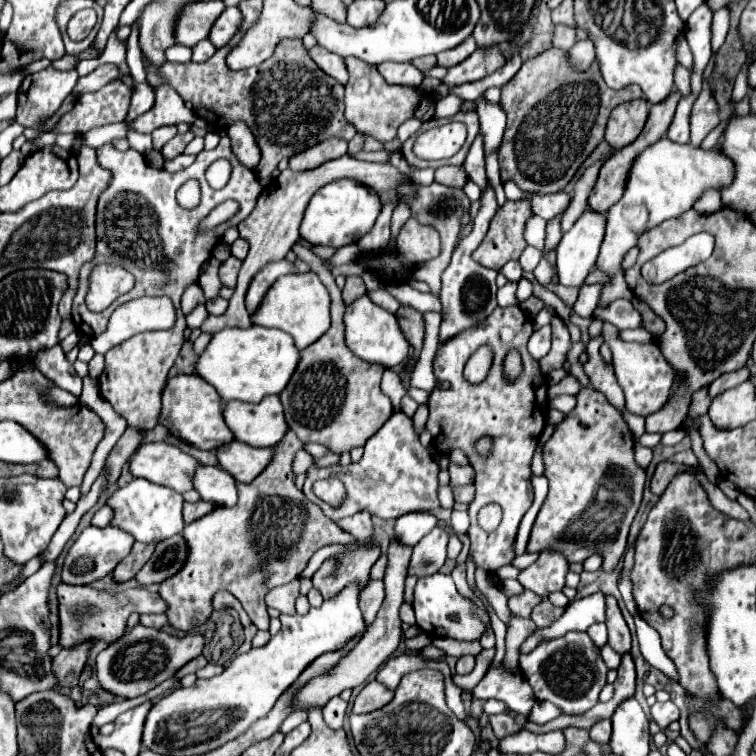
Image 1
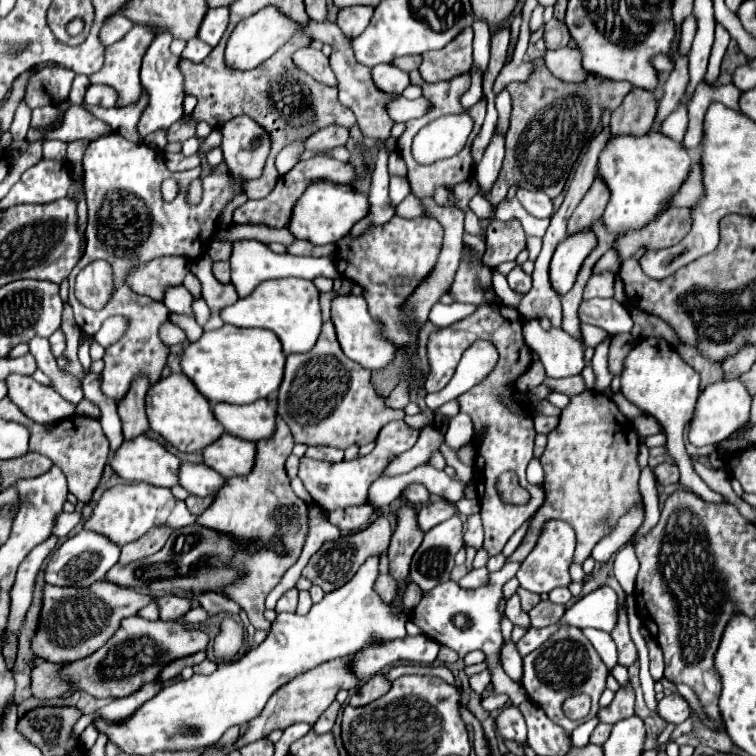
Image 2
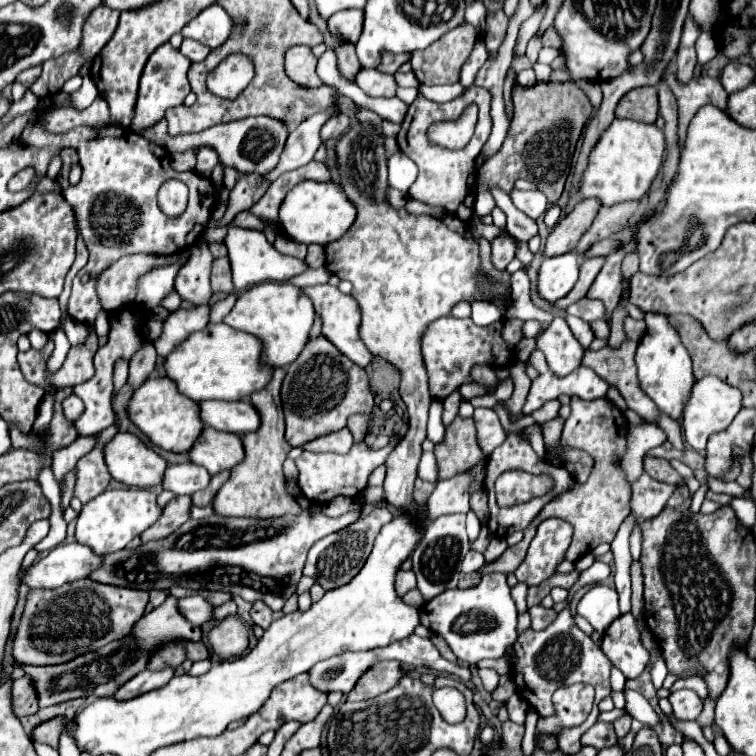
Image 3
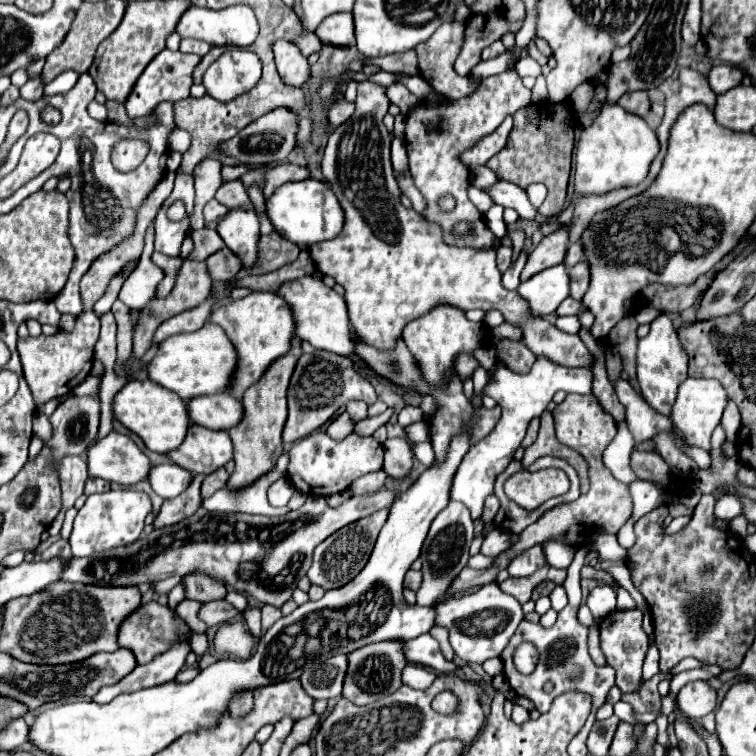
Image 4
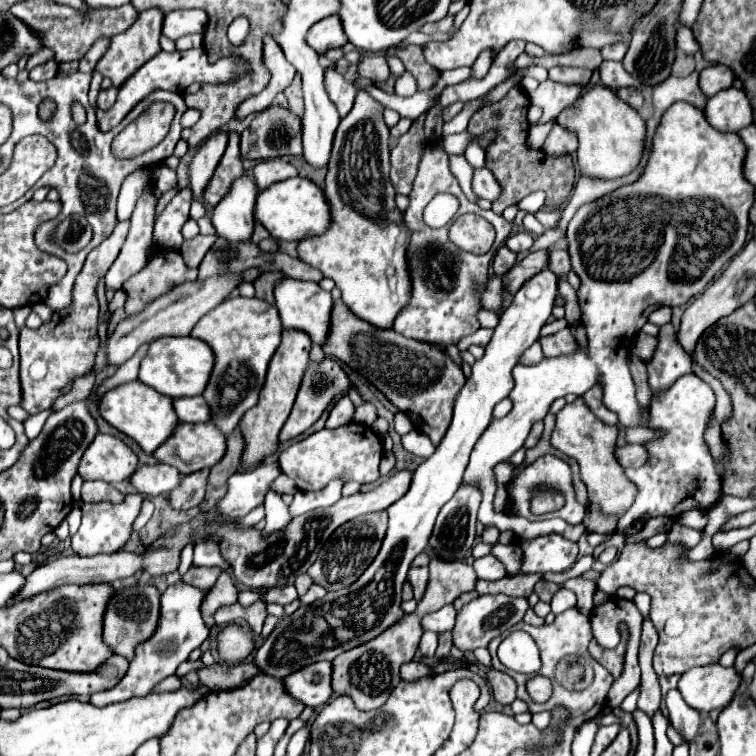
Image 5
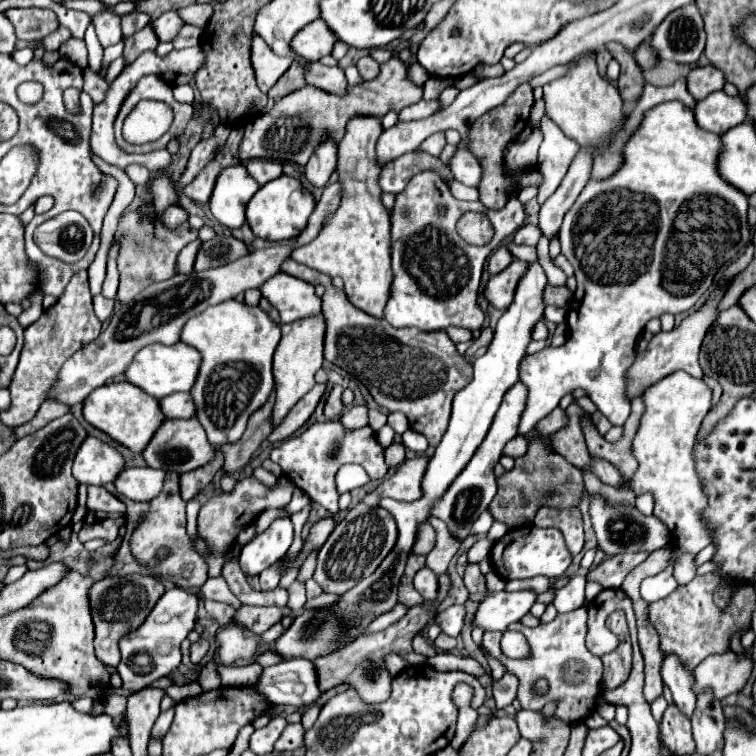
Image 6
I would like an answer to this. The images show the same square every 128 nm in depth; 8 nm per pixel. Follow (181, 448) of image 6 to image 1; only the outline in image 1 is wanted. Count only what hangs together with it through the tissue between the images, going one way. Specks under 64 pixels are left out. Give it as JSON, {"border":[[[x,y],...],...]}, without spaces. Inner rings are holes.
{"border":[[[238,440],[224,444],[218,450],[220,466],[244,484],[250,484],[256,476],[260,476],[272,458],[274,448],[252,448],[248,444],[240,444]]]}

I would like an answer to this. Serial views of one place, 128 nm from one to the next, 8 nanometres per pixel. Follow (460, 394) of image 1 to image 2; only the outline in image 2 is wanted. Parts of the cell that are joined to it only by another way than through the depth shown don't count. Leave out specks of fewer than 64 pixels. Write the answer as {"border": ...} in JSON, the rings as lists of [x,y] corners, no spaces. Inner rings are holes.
{"border":[[[484,304],[472,316],[468,316],[460,322],[454,322],[446,328],[440,328],[428,340],[428,360],[430,360],[430,376],[426,380],[428,392],[438,392],[438,388],[444,388],[452,380],[454,370],[456,370],[464,350],[468,346],[472,346],[476,340],[490,340],[498,348],[498,354],[500,354],[500,360],[498,360],[496,368],[490,372],[490,376],[482,384],[478,384],[472,390],[458,396],[460,412],[464,412],[472,418],[474,438],[478,440],[476,442],[478,458],[474,460],[474,486],[478,492],[480,518],[482,518],[482,526],[484,526],[484,546],[482,548],[488,552],[488,556],[500,554],[504,544],[508,542],[508,538],[544,502],[544,488],[532,486],[526,480],[526,466],[532,458],[534,436],[536,436],[534,418],[530,412],[524,414],[524,408],[522,408],[522,414],[516,414],[504,404],[506,398],[514,400],[516,382],[520,380],[522,374],[526,374],[526,370],[532,364],[532,350],[524,340],[522,326],[524,326],[524,322],[516,310],[508,310],[498,304]],[[504,472],[516,472],[520,486],[530,492],[530,500],[526,504],[520,504],[520,506],[508,504],[500,498],[496,482],[498,482],[498,476]]]}

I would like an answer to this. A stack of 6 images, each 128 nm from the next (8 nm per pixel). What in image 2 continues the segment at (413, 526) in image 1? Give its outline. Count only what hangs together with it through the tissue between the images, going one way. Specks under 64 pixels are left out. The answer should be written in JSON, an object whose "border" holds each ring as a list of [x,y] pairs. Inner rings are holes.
{"border":[[[440,500],[440,502],[432,502],[432,504],[426,504],[420,508],[420,512],[416,514],[416,524],[422,532],[428,532],[430,528],[434,528],[436,524],[452,518],[456,512],[456,508],[446,502],[446,500]]]}

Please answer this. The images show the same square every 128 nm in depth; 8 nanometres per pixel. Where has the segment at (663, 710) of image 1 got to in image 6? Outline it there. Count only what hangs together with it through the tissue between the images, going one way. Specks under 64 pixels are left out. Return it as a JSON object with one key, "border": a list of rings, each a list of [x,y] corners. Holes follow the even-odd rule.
{"border":[[[732,650],[724,654],[712,654],[692,672],[692,692],[700,696],[710,690],[716,700],[722,700],[730,694],[740,692],[746,686],[750,672],[752,660],[742,658]]]}

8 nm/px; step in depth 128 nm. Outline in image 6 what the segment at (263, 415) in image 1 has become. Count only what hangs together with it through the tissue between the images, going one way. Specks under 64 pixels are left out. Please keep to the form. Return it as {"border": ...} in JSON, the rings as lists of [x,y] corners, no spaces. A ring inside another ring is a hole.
{"border":[[[188,392],[166,396],[160,400],[160,406],[166,418],[194,418],[196,416],[196,404]]]}

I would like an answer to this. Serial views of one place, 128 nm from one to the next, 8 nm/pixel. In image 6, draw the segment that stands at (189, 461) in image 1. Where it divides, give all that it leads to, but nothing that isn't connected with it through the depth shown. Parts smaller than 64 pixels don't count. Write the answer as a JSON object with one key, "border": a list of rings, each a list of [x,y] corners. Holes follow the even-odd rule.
{"border":[[[86,438],[76,454],[72,474],[82,484],[108,484],[124,470],[124,456],[100,438]]]}

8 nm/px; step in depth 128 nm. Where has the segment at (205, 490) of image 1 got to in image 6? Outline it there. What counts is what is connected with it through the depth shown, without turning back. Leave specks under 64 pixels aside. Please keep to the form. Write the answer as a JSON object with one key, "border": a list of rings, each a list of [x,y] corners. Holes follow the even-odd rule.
{"border":[[[124,468],[116,478],[116,488],[120,494],[134,502],[150,502],[156,498],[164,486],[166,472],[162,468]]]}

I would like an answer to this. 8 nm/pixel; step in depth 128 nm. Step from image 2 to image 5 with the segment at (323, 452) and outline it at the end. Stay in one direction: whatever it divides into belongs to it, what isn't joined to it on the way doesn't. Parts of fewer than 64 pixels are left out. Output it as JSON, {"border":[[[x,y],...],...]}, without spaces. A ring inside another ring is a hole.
{"border":[[[348,396],[340,398],[338,404],[332,408],[328,420],[326,420],[326,428],[338,428],[338,426],[346,426],[354,420],[354,404],[350,402]]]}

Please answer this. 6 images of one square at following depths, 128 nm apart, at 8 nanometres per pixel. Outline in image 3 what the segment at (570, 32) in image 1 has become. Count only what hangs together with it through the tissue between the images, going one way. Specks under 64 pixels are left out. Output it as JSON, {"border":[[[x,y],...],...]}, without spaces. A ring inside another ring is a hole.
{"border":[[[550,26],[546,32],[544,32],[544,46],[552,46],[552,48],[562,48],[562,38],[560,34],[556,32],[554,26]]]}

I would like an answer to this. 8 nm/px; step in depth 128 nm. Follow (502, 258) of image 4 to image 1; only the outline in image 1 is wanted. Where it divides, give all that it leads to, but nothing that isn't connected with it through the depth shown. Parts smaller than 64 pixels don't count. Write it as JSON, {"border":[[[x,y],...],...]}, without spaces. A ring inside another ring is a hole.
{"border":[[[528,198],[508,200],[494,214],[486,236],[472,258],[492,270],[500,270],[508,260],[518,260],[526,248],[524,226],[532,216],[532,202]]]}

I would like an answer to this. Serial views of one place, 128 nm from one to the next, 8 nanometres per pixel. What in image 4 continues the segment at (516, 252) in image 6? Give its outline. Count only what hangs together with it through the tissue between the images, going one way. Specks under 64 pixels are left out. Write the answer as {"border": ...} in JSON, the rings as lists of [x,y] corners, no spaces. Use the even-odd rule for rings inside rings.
{"border":[[[576,242],[576,244],[572,244],[572,246],[568,248],[568,254],[566,254],[564,264],[574,266],[574,264],[578,264],[578,262],[582,262],[582,260],[584,260],[584,244],[582,244],[582,242]]]}

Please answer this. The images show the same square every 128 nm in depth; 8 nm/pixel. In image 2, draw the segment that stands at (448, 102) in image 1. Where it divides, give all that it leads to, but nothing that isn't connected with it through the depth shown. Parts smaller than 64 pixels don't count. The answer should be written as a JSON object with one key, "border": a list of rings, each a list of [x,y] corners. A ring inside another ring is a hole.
{"border":[[[472,68],[472,86],[468,88],[468,92],[460,96],[460,104],[463,108],[470,108],[480,100],[480,96],[482,96],[482,74],[476,68]]]}

